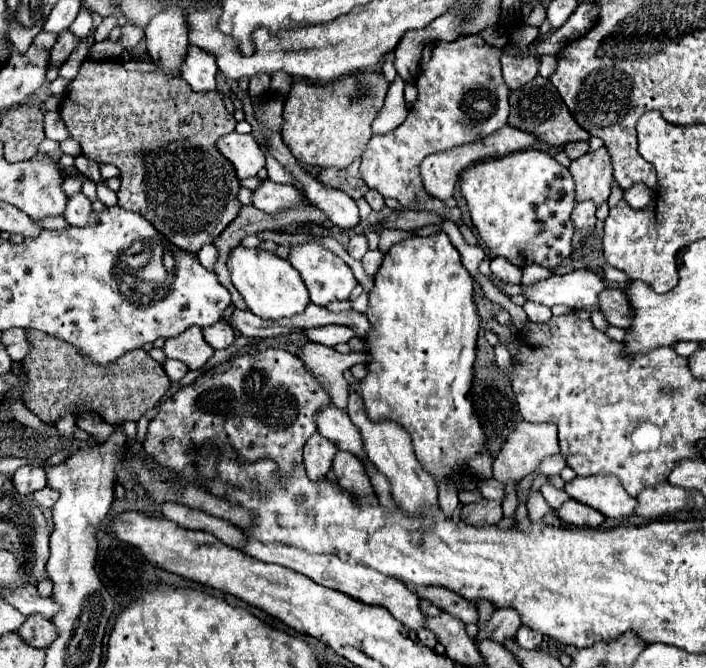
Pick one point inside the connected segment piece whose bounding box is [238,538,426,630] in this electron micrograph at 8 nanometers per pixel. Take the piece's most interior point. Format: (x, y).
(360, 582)

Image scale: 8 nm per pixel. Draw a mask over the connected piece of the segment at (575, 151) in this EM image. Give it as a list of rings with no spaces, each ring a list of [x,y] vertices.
[[[570,142],[564,146],[564,150],[570,160],[576,160],[588,152],[588,142]]]

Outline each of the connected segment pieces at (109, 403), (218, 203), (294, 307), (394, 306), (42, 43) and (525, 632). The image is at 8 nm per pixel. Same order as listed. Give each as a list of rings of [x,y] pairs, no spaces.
[[[30,328],[26,330],[26,338],[30,342],[30,352],[20,362],[26,374],[22,398],[26,408],[46,424],[54,424],[64,414],[76,414],[80,410],[92,410],[112,426],[126,420],[138,422],[148,408],[160,404],[162,396],[172,386],[162,364],[152,360],[142,348],[126,352],[108,366],[98,366],[82,358],[72,344],[64,344],[62,340],[46,336],[44,332],[34,332]]]
[[[86,60],[64,94],[60,118],[86,158],[114,164],[122,172],[118,206],[144,216],[174,246],[196,254],[204,244],[212,244],[240,212],[242,204],[236,198],[240,182],[234,166],[214,146],[220,136],[232,132],[236,126],[220,92],[194,92],[182,78],[160,70],[128,72],[120,62]]]
[[[236,246],[228,258],[228,268],[232,274],[232,284],[242,294],[244,302],[248,304],[248,310],[260,318],[268,318],[268,320],[290,318],[304,312],[306,306],[310,304],[308,290],[298,270],[272,252]]]
[[[444,232],[434,234],[434,236],[414,236],[408,240],[398,242],[396,246],[392,246],[386,254],[384,254],[384,262],[380,266],[380,270],[374,276],[374,288],[368,294],[368,310],[366,316],[372,324],[370,328],[370,336],[364,338],[368,348],[368,374],[362,378],[360,382],[360,396],[364,400],[364,408],[366,414],[370,416],[370,420],[380,422],[380,420],[392,420],[400,426],[406,428],[406,432],[412,438],[412,446],[416,452],[418,462],[422,464],[422,468],[436,480],[436,482],[456,482],[456,480],[474,480],[476,476],[468,470],[468,460],[480,452],[484,452],[486,448],[486,438],[484,438],[484,430],[482,424],[474,412],[474,402],[470,396],[470,388],[472,388],[472,376],[474,376],[474,360],[476,360],[476,340],[478,340],[478,330],[480,330],[480,318],[476,312],[476,304],[474,304],[474,280],[468,274],[468,270],[462,266],[460,254],[458,250],[452,246],[452,242],[448,240],[448,236]]]
[[[40,32],[36,38],[34,38],[34,46],[38,46],[38,48],[44,48],[44,50],[50,50],[52,46],[54,46],[54,42],[56,42],[56,38],[58,36],[54,36],[54,34],[46,34],[46,32]]]
[[[522,626],[522,628],[518,630],[518,634],[516,634],[516,640],[518,640],[518,644],[520,644],[522,648],[532,650],[532,648],[538,648],[538,646],[540,646],[542,634],[540,634],[540,632],[534,632],[532,628]]]

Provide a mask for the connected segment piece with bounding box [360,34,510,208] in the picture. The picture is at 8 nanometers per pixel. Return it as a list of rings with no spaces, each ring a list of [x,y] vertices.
[[[480,34],[474,36],[462,36],[452,42],[434,42],[434,50],[428,64],[422,64],[422,70],[416,78],[418,88],[418,100],[408,110],[406,120],[394,128],[388,134],[372,136],[366,152],[362,154],[362,178],[368,184],[368,188],[378,190],[384,198],[396,198],[404,208],[410,208],[414,202],[416,192],[424,190],[420,180],[420,162],[434,152],[444,152],[462,144],[470,144],[476,140],[482,140],[502,126],[506,126],[508,120],[508,94],[510,88],[506,86],[500,70],[500,56],[502,50],[494,48],[484,42]]]

